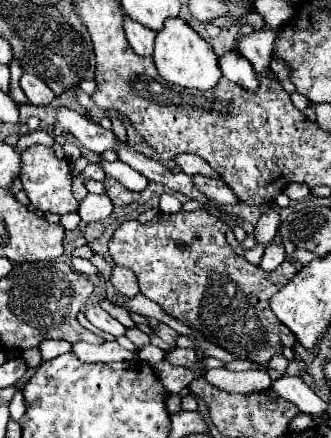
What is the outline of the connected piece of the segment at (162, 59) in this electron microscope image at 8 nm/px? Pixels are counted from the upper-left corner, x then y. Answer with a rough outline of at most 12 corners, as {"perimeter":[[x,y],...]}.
{"perimeter":[[181,18],[157,32],[153,62],[169,84],[211,90],[219,58]]}

